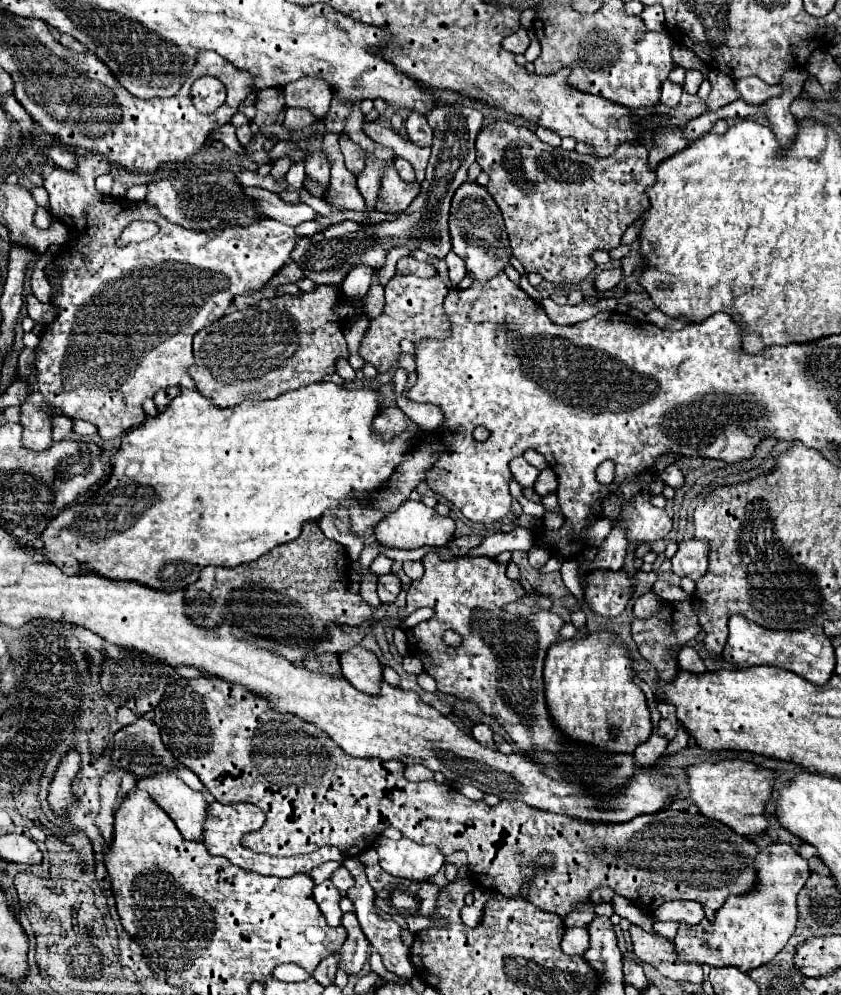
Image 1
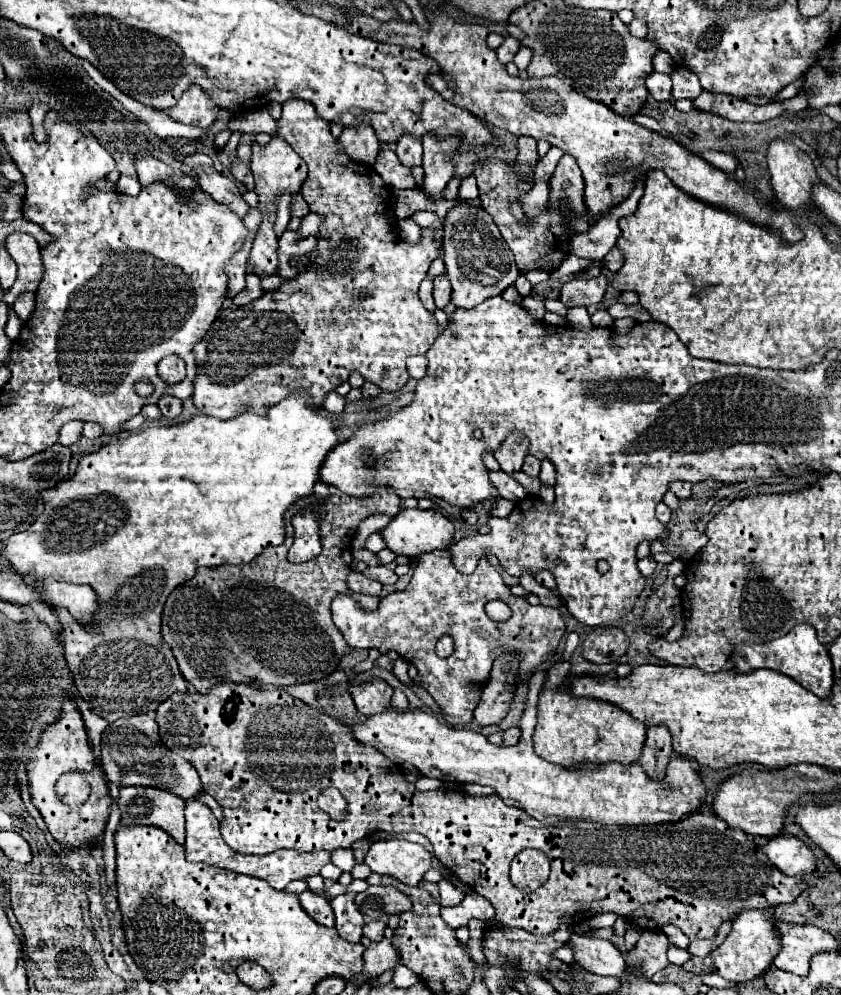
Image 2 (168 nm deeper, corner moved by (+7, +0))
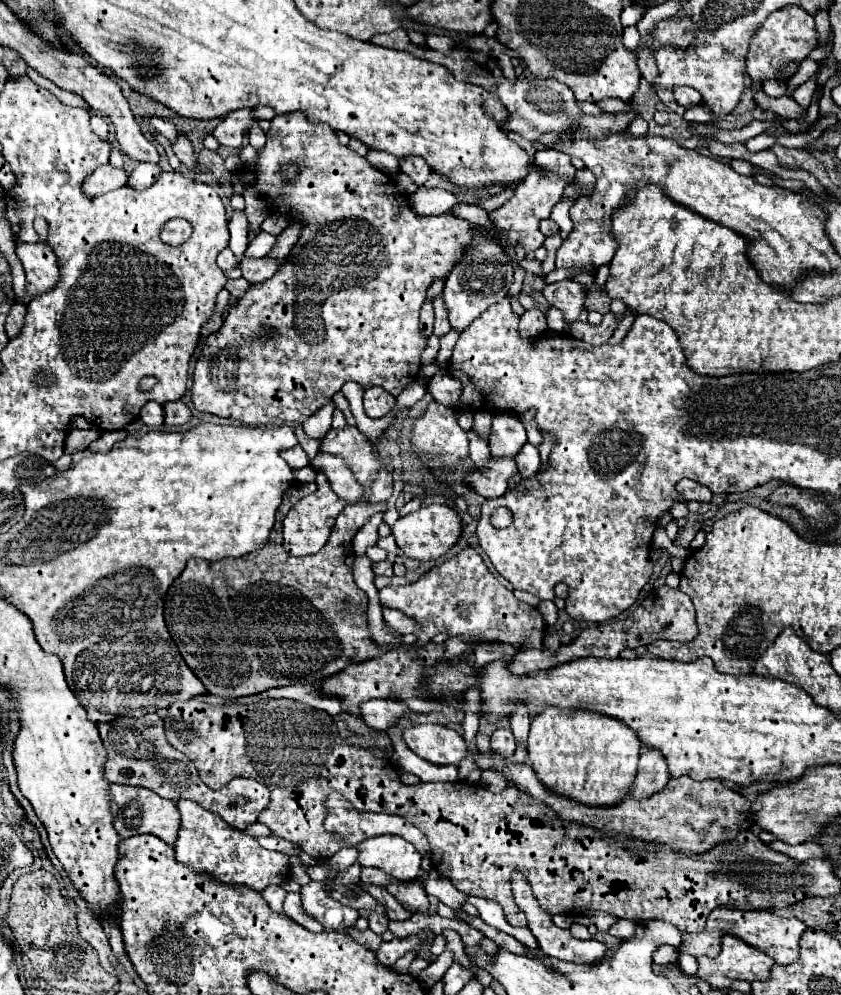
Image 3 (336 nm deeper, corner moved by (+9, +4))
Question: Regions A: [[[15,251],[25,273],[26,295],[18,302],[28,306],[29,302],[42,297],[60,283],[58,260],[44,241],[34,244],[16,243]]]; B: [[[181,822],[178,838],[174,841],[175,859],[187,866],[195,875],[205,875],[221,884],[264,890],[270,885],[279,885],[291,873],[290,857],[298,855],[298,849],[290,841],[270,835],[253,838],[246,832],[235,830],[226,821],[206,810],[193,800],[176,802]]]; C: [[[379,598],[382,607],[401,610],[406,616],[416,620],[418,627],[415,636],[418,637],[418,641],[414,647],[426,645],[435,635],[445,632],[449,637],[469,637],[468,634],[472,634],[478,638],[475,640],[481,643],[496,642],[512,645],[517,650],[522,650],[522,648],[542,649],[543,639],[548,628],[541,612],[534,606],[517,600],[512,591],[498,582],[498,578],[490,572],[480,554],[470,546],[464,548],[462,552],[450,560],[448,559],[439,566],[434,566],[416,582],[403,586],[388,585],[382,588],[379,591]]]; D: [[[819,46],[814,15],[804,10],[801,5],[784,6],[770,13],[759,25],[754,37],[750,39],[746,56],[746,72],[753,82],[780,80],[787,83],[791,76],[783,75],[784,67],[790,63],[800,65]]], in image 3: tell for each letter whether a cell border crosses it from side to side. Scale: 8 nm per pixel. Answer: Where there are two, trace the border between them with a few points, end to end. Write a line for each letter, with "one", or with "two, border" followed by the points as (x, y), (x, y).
A: one
B: two, border (257, 838), (257, 841), (263, 847), (282, 851), (290, 856)
C: one
D: one

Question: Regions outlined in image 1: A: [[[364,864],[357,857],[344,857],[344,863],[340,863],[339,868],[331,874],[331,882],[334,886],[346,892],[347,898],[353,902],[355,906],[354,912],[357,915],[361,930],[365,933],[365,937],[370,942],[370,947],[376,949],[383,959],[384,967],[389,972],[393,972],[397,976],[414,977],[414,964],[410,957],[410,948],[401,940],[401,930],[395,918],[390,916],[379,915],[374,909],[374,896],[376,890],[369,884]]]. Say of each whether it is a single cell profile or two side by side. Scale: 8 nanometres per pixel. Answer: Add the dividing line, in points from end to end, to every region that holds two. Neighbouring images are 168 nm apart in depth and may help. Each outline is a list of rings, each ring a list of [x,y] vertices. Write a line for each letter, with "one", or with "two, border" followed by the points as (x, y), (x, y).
A: two, border (344, 863), (343, 865), (354, 879), (354, 884), (346, 892)

